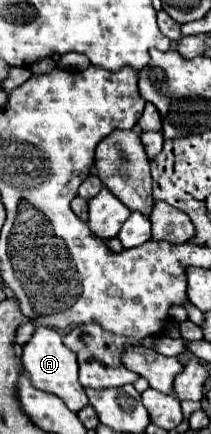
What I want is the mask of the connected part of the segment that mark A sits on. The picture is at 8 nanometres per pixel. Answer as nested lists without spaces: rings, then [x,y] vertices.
[[[39,326],[35,330],[31,342],[27,342],[27,346],[23,346],[21,362],[23,362],[23,368],[25,368],[31,384],[37,390],[59,396],[71,412],[79,412],[81,408],[85,408],[89,404],[85,388],[77,380],[77,358],[71,350],[67,350],[67,346],[63,346],[61,334],[57,330]]]

